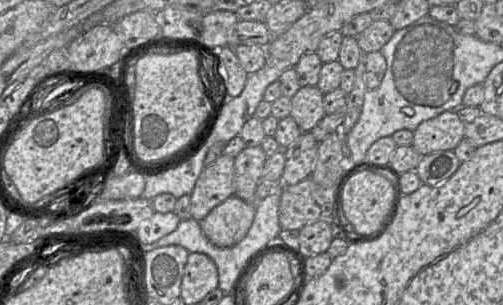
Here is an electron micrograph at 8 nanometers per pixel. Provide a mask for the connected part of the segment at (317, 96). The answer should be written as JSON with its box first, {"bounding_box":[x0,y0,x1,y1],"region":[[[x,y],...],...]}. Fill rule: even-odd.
{"bounding_box":[290,86,325,132],"region":[[[303,86],[291,98],[290,116],[302,132],[311,132],[325,116],[324,94],[317,86]]]}

